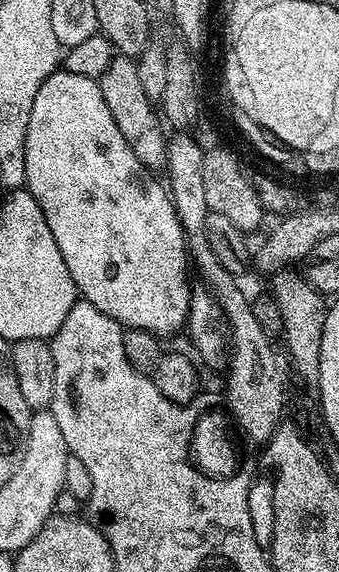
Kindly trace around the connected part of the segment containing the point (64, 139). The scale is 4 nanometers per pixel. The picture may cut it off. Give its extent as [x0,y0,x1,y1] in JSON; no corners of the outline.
[25,69,192,337]

